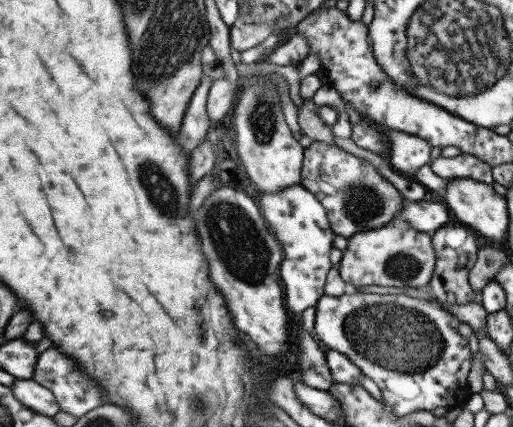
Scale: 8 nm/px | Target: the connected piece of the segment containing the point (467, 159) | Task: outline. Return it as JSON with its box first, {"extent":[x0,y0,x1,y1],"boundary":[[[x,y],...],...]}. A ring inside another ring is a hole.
{"extent":[429,154,492,184],"boundary":[[[460,154],[453,158],[442,158],[439,156],[433,162],[429,162],[429,167],[435,176],[446,178],[471,178],[485,184],[492,184],[492,174],[490,167],[475,156]]]}

